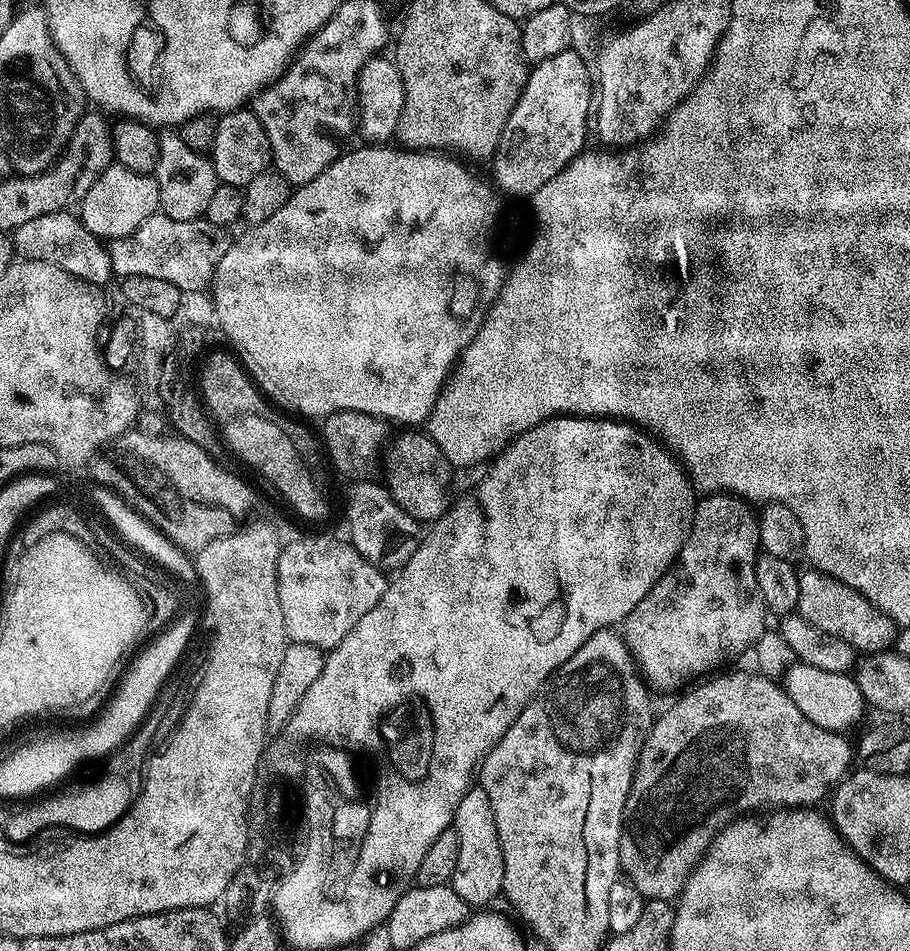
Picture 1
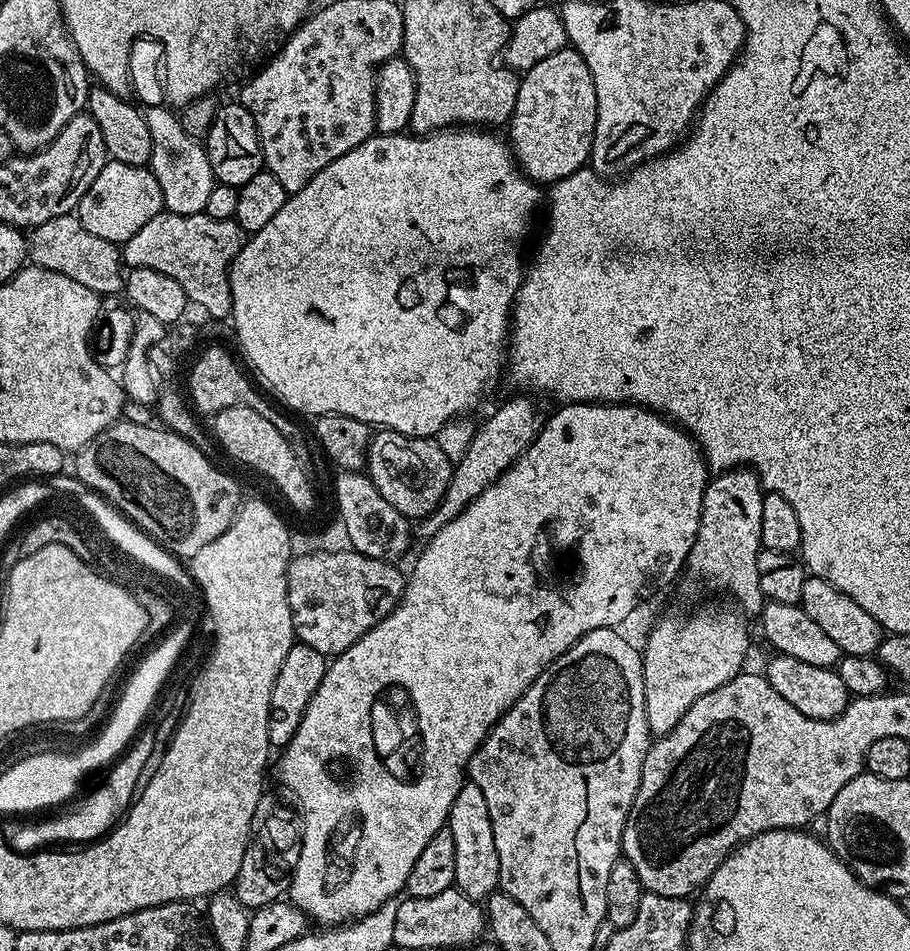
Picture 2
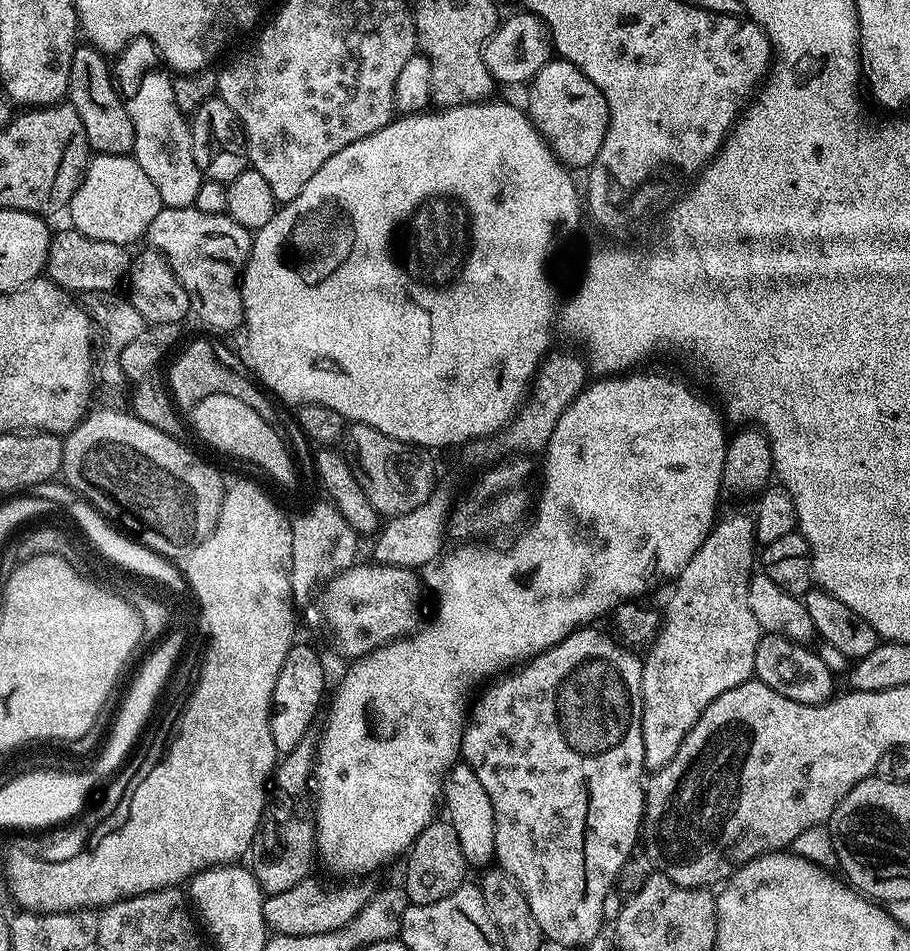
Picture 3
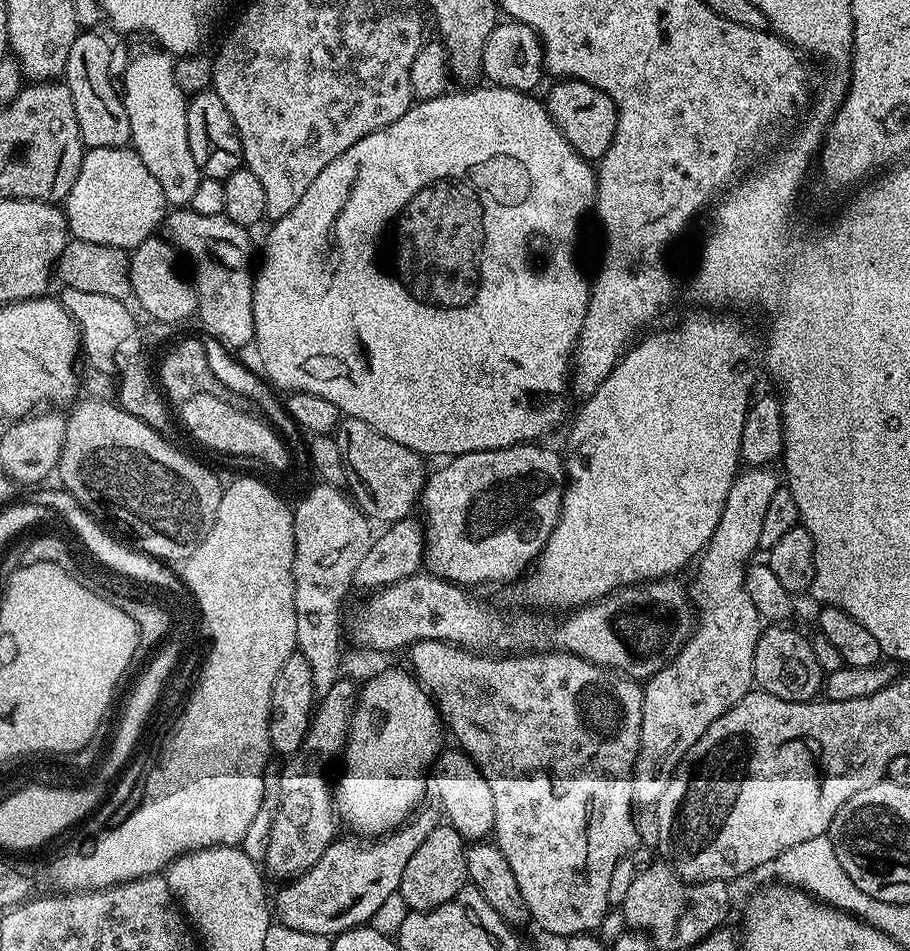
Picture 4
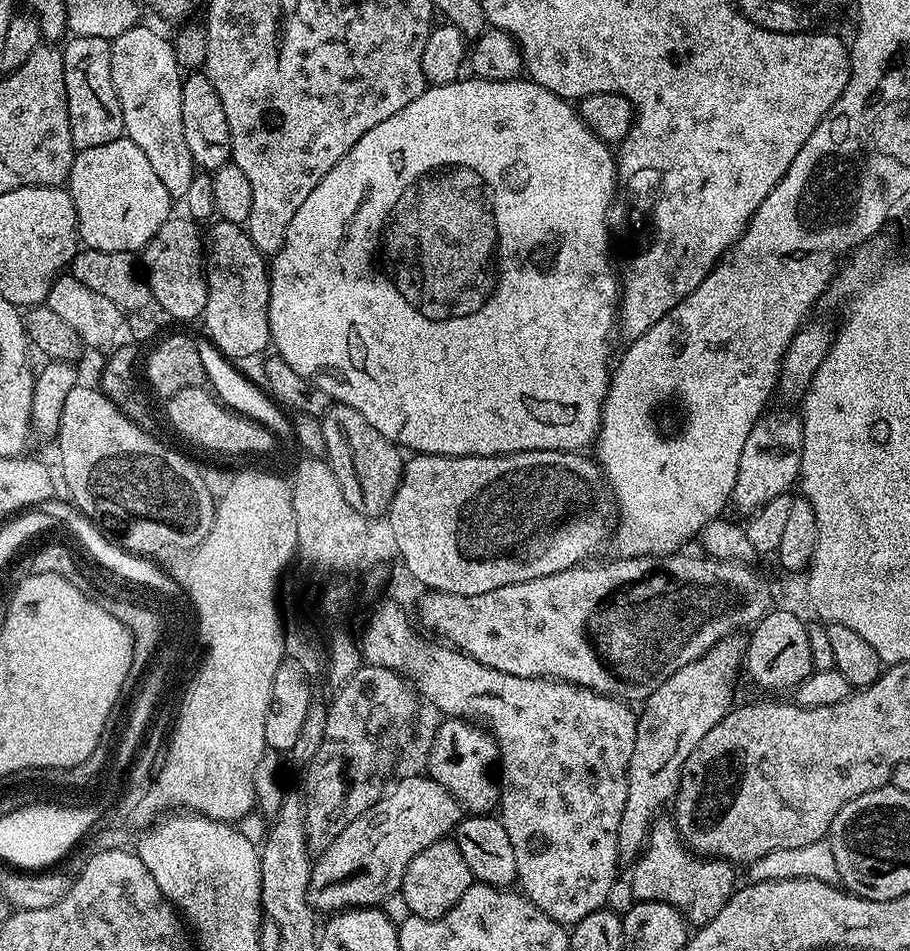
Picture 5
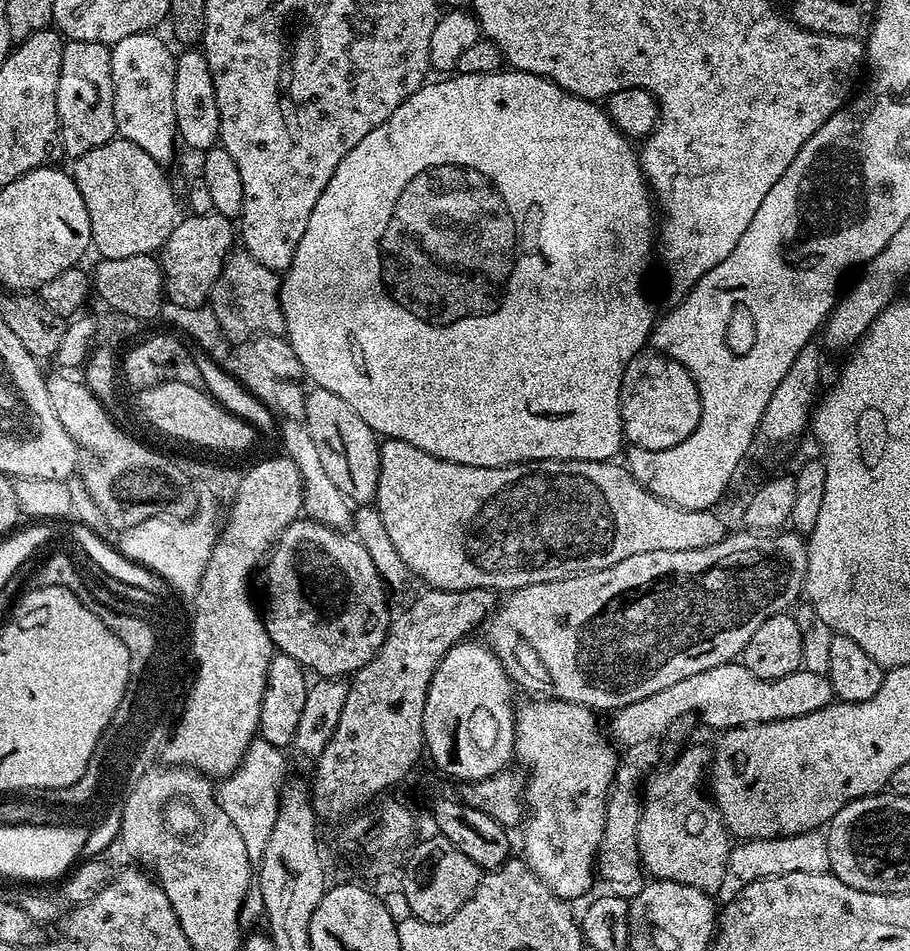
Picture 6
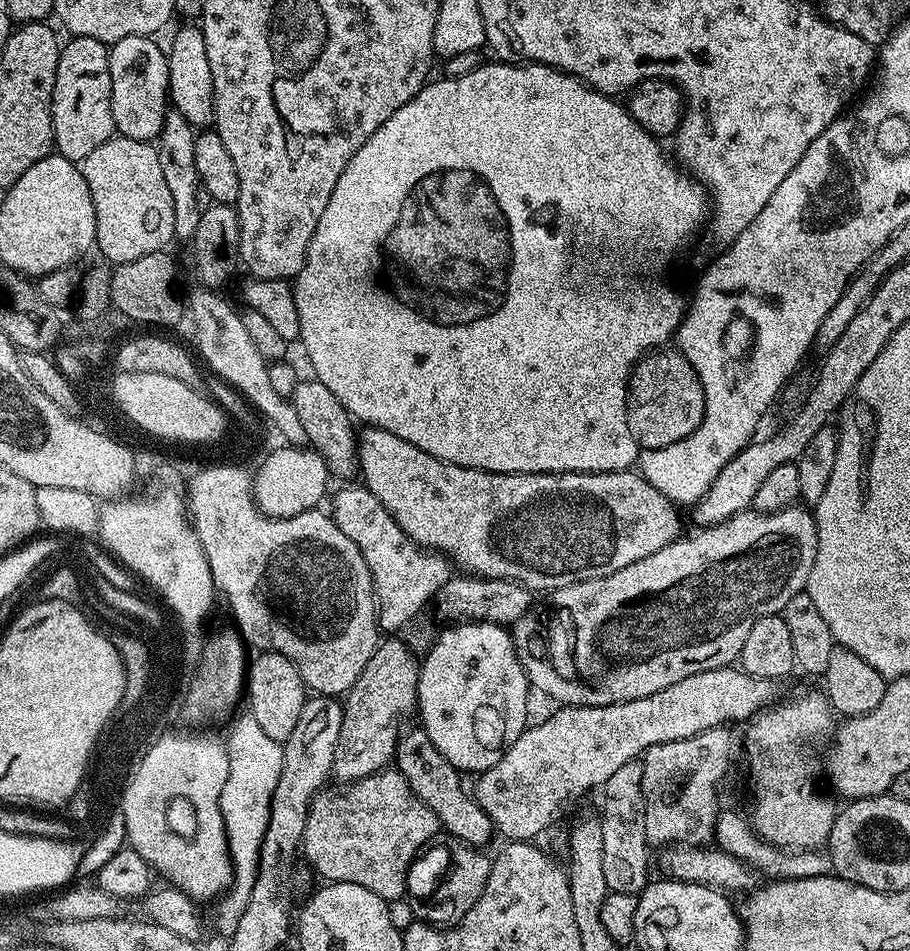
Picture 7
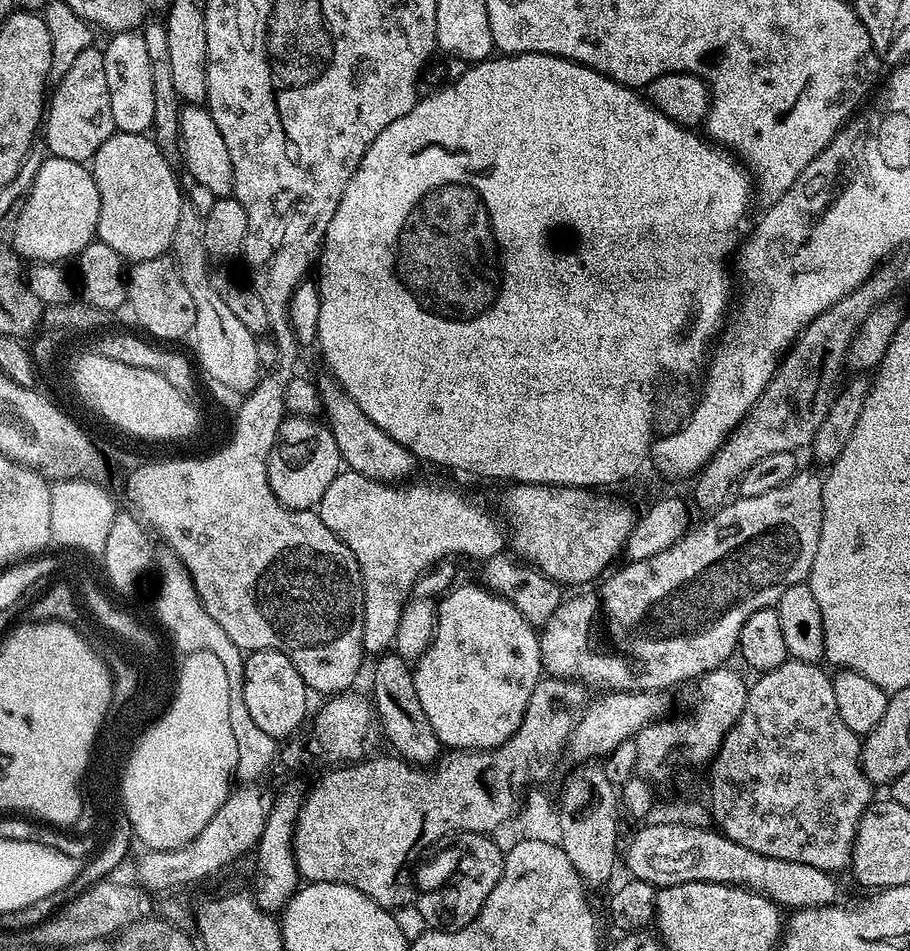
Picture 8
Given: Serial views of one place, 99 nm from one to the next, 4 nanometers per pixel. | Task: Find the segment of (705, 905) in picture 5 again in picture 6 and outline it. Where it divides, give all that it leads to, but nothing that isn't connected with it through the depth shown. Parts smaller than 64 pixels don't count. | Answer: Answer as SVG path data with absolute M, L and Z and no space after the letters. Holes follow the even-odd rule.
M696 744L688 748L669 768L656 772L652 781L647 781L642 792L643 808L641 820L638 822L637 844L641 854L641 862L645 873L657 880L673 880L679 884L694 884L709 894L724 884L724 876L729 875L728 855L732 852L730 833L720 819L720 812L715 803L700 789L700 779L705 779L710 768L710 752L702 745Z

